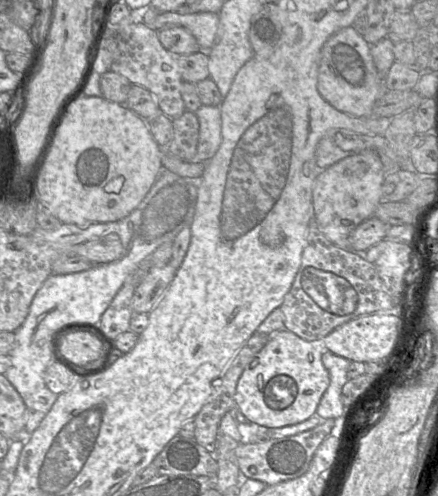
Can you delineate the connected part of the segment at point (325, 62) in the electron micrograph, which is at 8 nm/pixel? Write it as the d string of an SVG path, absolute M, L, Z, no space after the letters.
M352 26L332 35L324 44L318 67L318 91L334 108L354 117L370 117L384 89L369 43Z

